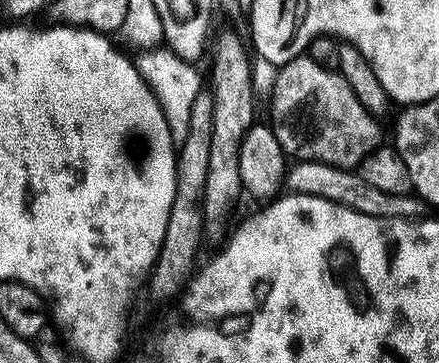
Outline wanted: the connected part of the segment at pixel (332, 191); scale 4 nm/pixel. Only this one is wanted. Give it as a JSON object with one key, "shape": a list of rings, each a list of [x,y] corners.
{"shape":[[[296,161],[287,168],[282,183],[291,194],[322,197],[326,201],[334,201],[346,209],[366,213],[370,217],[415,220],[418,215],[418,212],[416,212],[418,199],[415,194],[390,195],[382,193],[380,189],[374,189],[372,185],[366,185],[366,181],[359,173],[346,167],[335,167],[318,161],[306,161],[305,163]]]}

